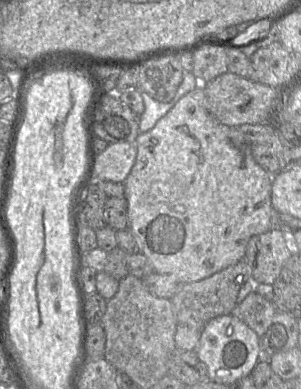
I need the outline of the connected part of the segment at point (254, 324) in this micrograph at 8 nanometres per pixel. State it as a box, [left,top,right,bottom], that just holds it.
[231,292,275,337]

